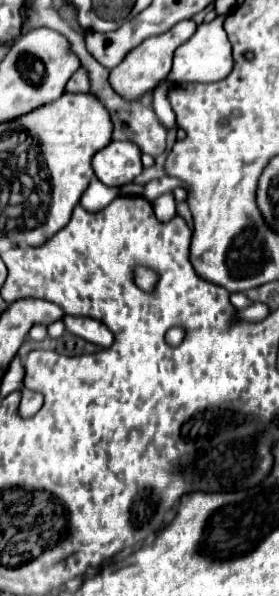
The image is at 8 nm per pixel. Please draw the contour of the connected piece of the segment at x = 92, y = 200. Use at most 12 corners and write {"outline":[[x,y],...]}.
{"outline":[[94,179],[84,191],[80,205],[86,211],[100,211],[118,197]]}

